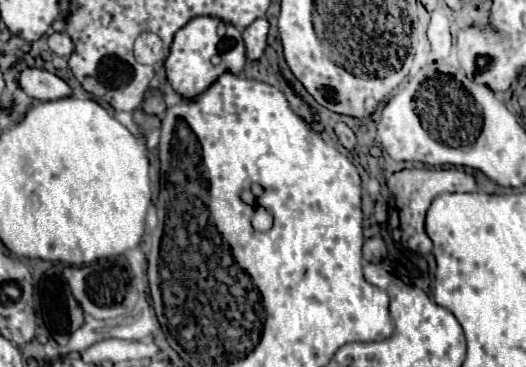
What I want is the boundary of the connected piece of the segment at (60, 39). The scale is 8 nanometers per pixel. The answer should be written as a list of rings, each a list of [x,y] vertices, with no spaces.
[[[51,33],[49,35],[49,47],[53,53],[61,57],[69,57],[73,53],[73,43],[67,33]]]

